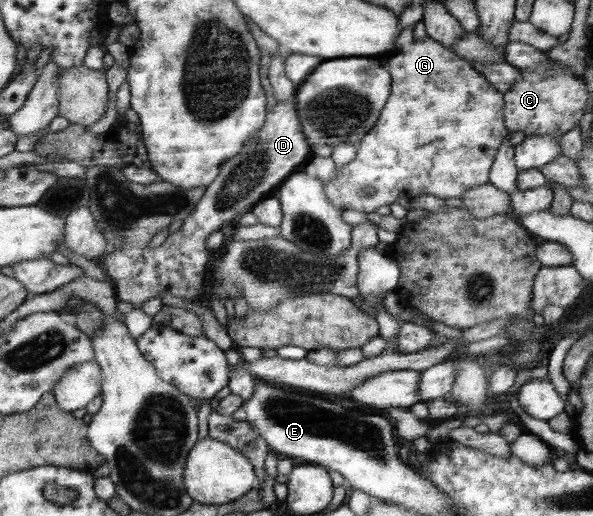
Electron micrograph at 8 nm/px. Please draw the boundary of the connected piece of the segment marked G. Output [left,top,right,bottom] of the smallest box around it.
[323,37,509,213]

